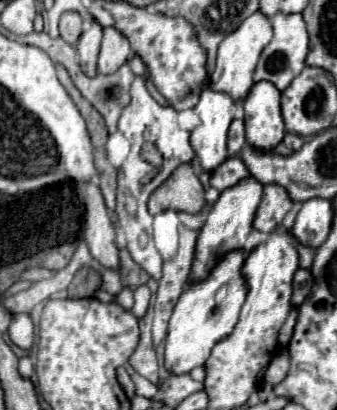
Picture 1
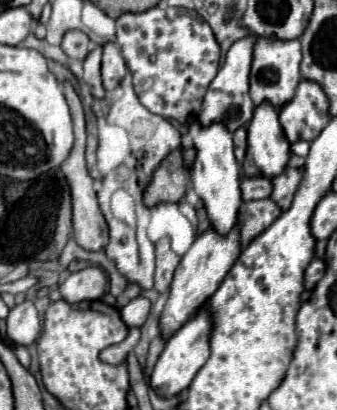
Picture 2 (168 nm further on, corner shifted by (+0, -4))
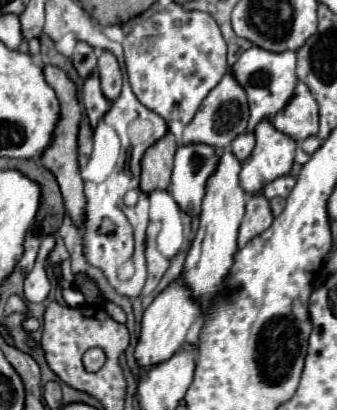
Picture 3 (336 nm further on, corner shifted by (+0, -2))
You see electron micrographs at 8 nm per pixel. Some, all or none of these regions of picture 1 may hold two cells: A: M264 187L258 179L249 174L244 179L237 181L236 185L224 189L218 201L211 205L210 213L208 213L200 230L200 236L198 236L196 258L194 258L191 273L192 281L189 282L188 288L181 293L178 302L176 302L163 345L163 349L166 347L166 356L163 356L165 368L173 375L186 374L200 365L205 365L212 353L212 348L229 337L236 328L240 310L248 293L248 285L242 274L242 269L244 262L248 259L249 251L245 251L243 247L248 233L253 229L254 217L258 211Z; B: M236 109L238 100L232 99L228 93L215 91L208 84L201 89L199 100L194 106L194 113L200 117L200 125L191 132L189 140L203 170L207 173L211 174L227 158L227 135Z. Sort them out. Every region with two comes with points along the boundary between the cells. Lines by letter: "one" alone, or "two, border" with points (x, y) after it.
A: two, border (242, 248), (227, 250), (215, 261), (205, 276), (192, 281)
B: one

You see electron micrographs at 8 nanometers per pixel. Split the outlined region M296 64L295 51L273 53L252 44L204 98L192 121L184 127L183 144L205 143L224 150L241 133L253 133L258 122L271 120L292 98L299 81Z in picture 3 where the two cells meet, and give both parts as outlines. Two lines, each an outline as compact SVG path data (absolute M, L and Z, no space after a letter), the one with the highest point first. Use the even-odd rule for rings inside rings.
M254 44L245 49L233 64L231 71L236 76L236 82L246 91L249 105L249 120L247 132L253 133L256 124L262 119L271 120L272 116L288 104L292 98L299 79L296 74L297 56L295 51L286 50L280 53L266 51Z
M229 69L220 83L204 98L192 121L184 127L183 144L205 143L205 145L212 145L216 150L224 150L229 148L232 140L238 135L247 132L248 120L248 96Z

